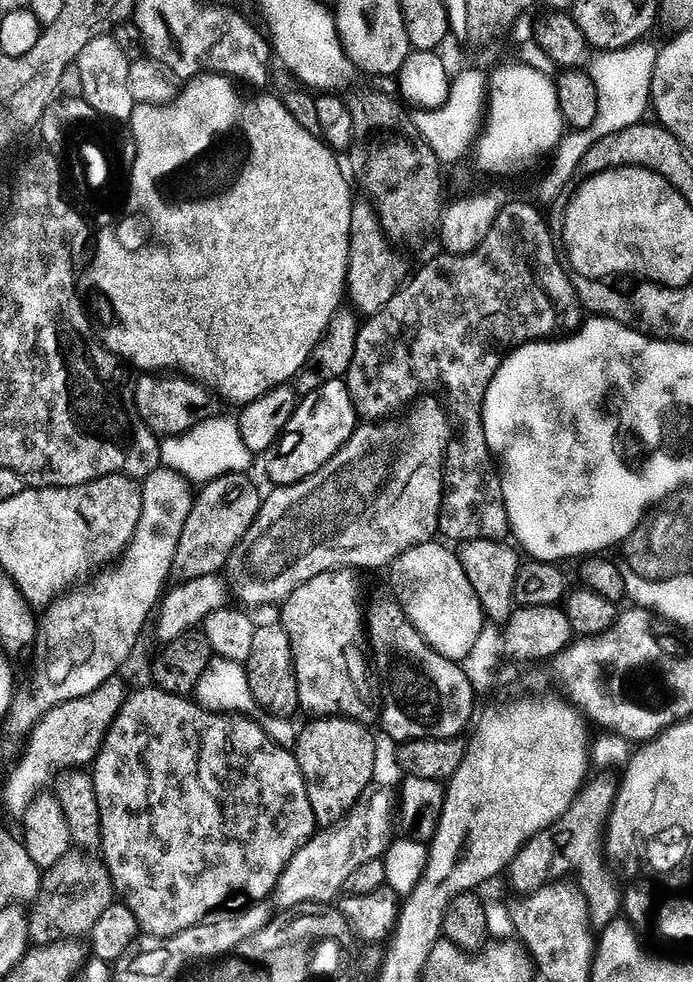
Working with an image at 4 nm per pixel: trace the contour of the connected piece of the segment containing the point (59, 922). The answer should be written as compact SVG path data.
M65 851L60 860L55 861L43 873L40 897L35 905L36 912L44 919L48 928L53 928L56 934L87 933L98 917L117 899L116 888L107 868L99 859L83 856L80 852Z

